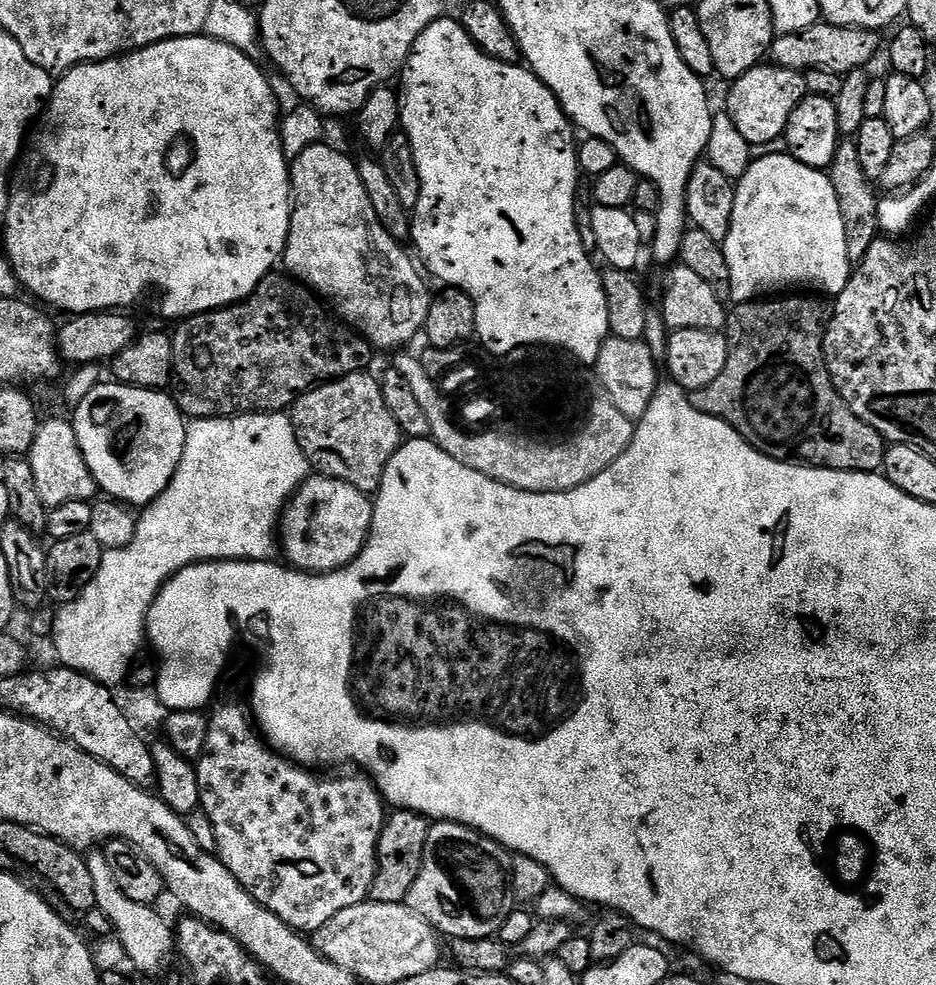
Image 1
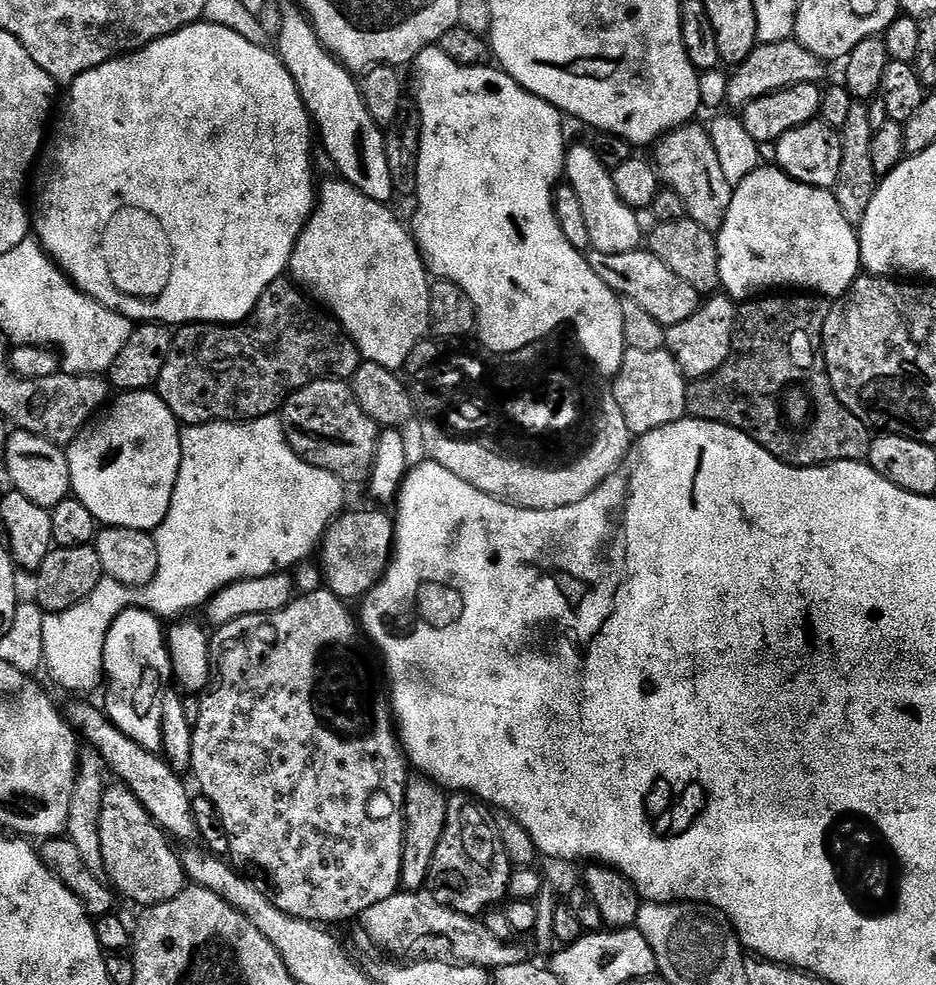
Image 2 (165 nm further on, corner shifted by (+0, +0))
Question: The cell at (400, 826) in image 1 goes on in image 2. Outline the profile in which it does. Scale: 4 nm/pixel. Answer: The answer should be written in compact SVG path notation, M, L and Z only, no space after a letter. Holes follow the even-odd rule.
M412 774L404 795L404 853L400 887L406 892L421 891L429 883L434 854L446 827L449 793L430 776Z

